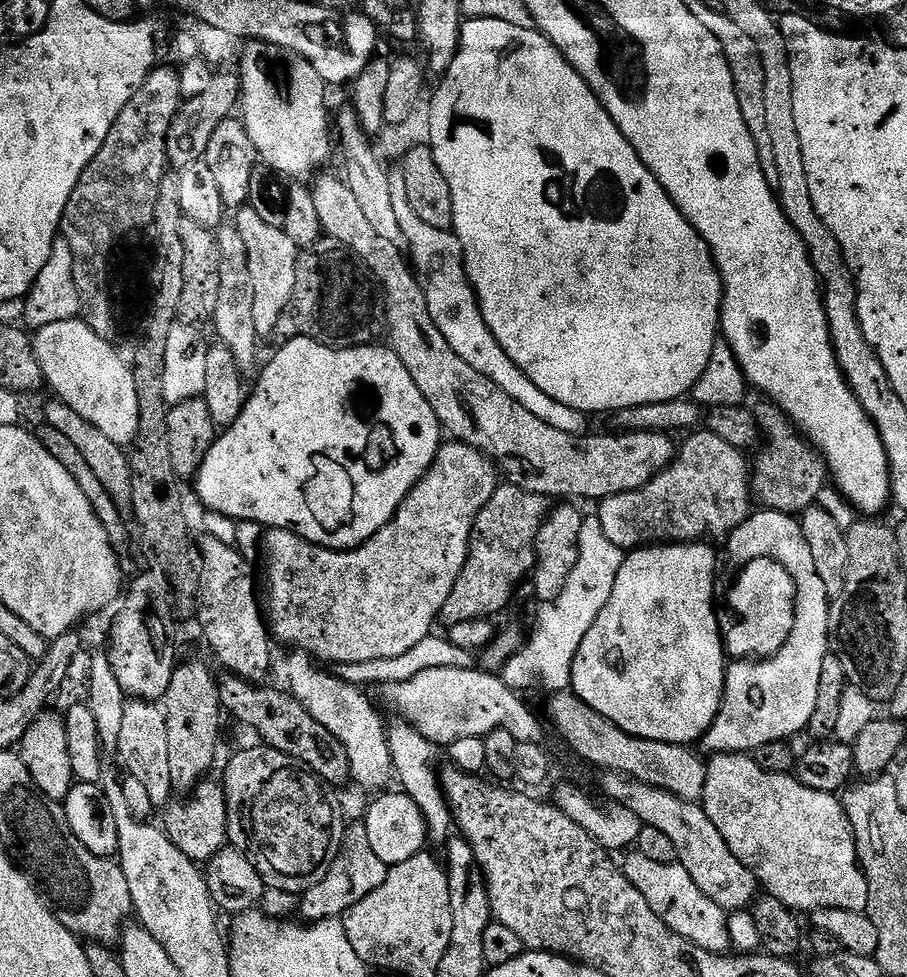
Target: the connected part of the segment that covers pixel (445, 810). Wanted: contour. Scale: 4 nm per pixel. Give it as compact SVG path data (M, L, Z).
M396 722L393 728L391 725L387 729L387 733L388 745L392 751L392 767L398 777L398 784L400 780L399 787L407 796L414 798L418 810L422 810L424 821L428 823L431 843L443 845L453 835L454 821L444 792L440 788L440 772L438 767L436 768L437 745L429 742L417 728L407 722Z

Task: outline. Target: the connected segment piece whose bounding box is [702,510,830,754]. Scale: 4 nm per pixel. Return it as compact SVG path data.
M753 511L727 537L726 543L732 551L734 569L740 570L752 560L768 557L780 563L796 583L796 617L788 641L774 656L759 660L737 659L729 665L720 713L718 718L714 718L710 730L704 733L702 747L708 754L752 754L766 746L766 742L791 741L792 736L807 729L810 714L814 714L814 702L818 702L822 658L830 655L830 598L826 594L826 586L822 586L822 578L818 578L818 566L814 566L814 554L810 554L810 542L803 523L795 515Z

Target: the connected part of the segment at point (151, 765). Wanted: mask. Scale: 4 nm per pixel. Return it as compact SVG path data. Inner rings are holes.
M133 699L125 703L122 714L122 730L118 733L117 748L120 760L125 764L127 775L138 778L150 793L153 809L167 809L174 791L170 782L170 757L168 757L166 722L163 711L155 703Z

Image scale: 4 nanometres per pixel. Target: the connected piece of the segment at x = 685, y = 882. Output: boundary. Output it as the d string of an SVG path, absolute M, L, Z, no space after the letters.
M639 850L629 851L627 855L629 856L622 860L624 877L636 887L642 898L646 898L646 902L650 902L650 910L654 910L654 914L658 914L658 918L662 918L662 922L666 922L666 926L674 930L674 934L694 942L694 946L702 946L702 950L707 952L724 954L732 948L728 929L729 913L718 906L714 898L706 898L706 894L702 894L702 890L694 886L694 878L690 878L682 865L678 862L654 862Z

